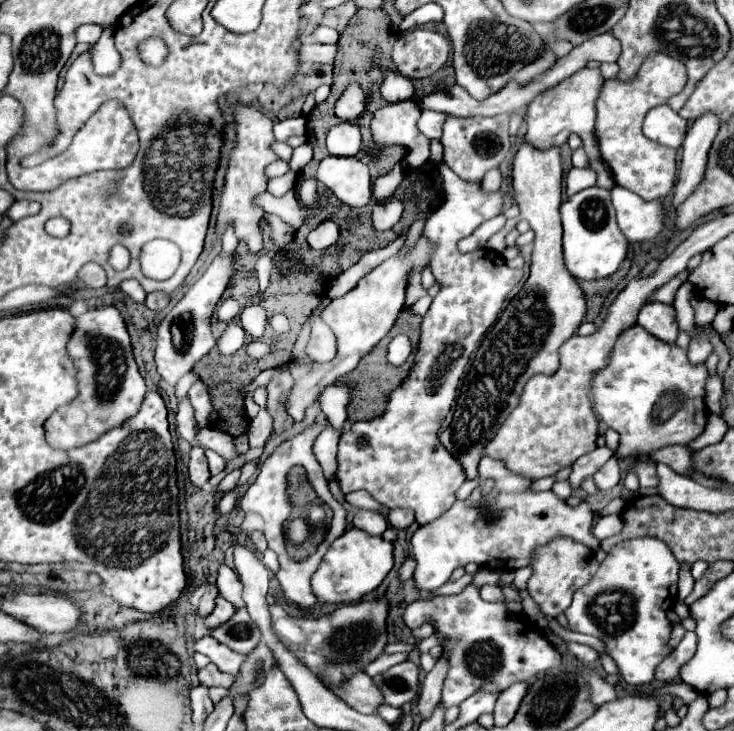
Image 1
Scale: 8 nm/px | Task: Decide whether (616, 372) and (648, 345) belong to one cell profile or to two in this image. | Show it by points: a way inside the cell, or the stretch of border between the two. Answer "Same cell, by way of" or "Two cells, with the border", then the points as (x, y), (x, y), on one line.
Same cell, by way of (633, 352)

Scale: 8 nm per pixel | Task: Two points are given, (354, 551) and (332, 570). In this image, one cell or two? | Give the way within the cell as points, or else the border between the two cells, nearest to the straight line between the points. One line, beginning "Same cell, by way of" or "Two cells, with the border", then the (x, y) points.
Same cell, by way of (341, 557)

